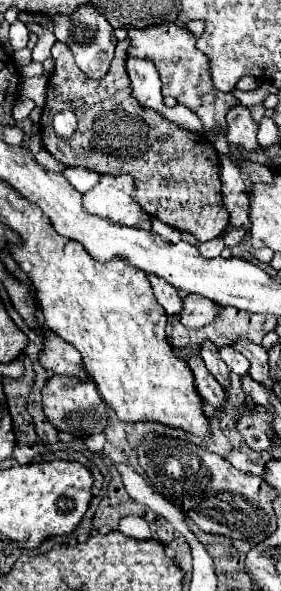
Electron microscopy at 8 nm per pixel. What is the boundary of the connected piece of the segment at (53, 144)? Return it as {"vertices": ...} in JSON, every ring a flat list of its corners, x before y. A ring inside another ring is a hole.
{"vertices":[[129,40,119,42,109,72,101,80,91,80,77,68,69,46,55,42,51,48,55,72,49,78,47,102,41,116,43,144,65,166,85,166,111,176,133,176,133,200,149,216,177,230,191,232,199,242,213,240,229,224,229,212,221,196,219,154,205,134,183,130,159,112,135,104,125,70,127,44],[73,102,81,102,81,108,73,108],[61,110,73,110,79,122,69,138,59,138,53,130,53,116],[97,132,103,132,103,142,109,150,97,148]]}

